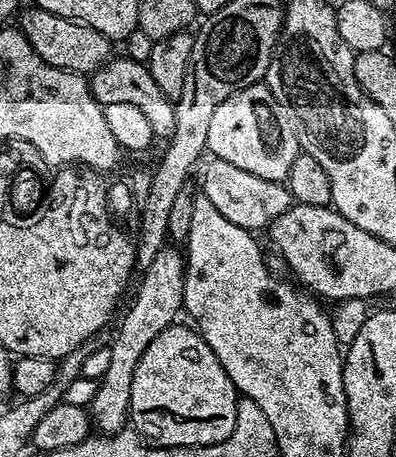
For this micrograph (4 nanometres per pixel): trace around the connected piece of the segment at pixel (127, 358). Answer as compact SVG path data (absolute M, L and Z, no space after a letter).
M165 245L154 257L154 261L142 274L136 297L122 319L120 330L114 333L109 344L110 365L97 384L97 391L90 404L90 416L97 430L106 435L120 432L127 424L131 405L130 386L133 383L134 370L146 348L162 331L171 326L181 314L184 304L185 256L174 245Z

